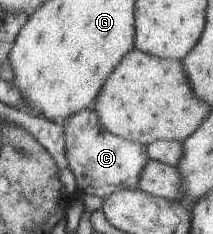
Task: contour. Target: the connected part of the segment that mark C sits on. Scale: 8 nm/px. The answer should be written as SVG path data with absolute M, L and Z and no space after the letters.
M92 106L65 117L61 126L65 137L64 155L74 174L78 195L84 199L93 195L105 198L112 192L137 189L140 172L149 160L145 145L106 131Z

